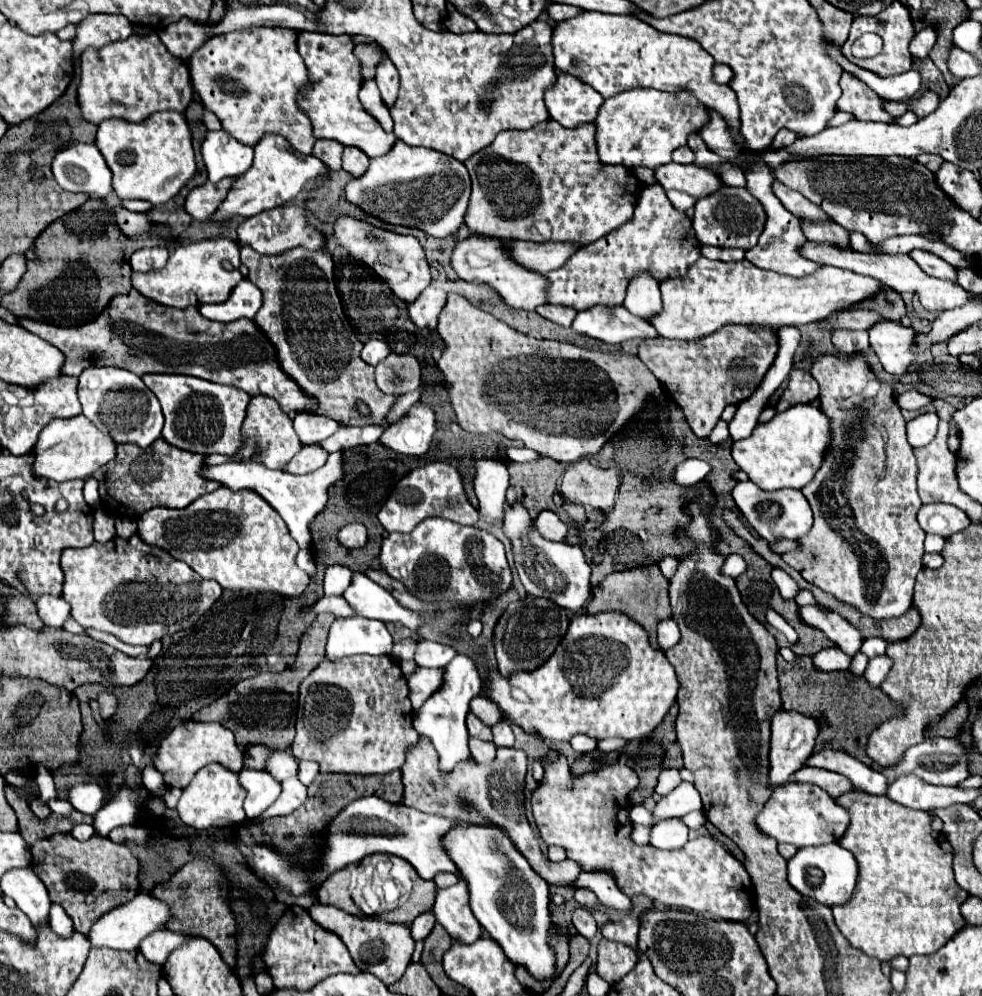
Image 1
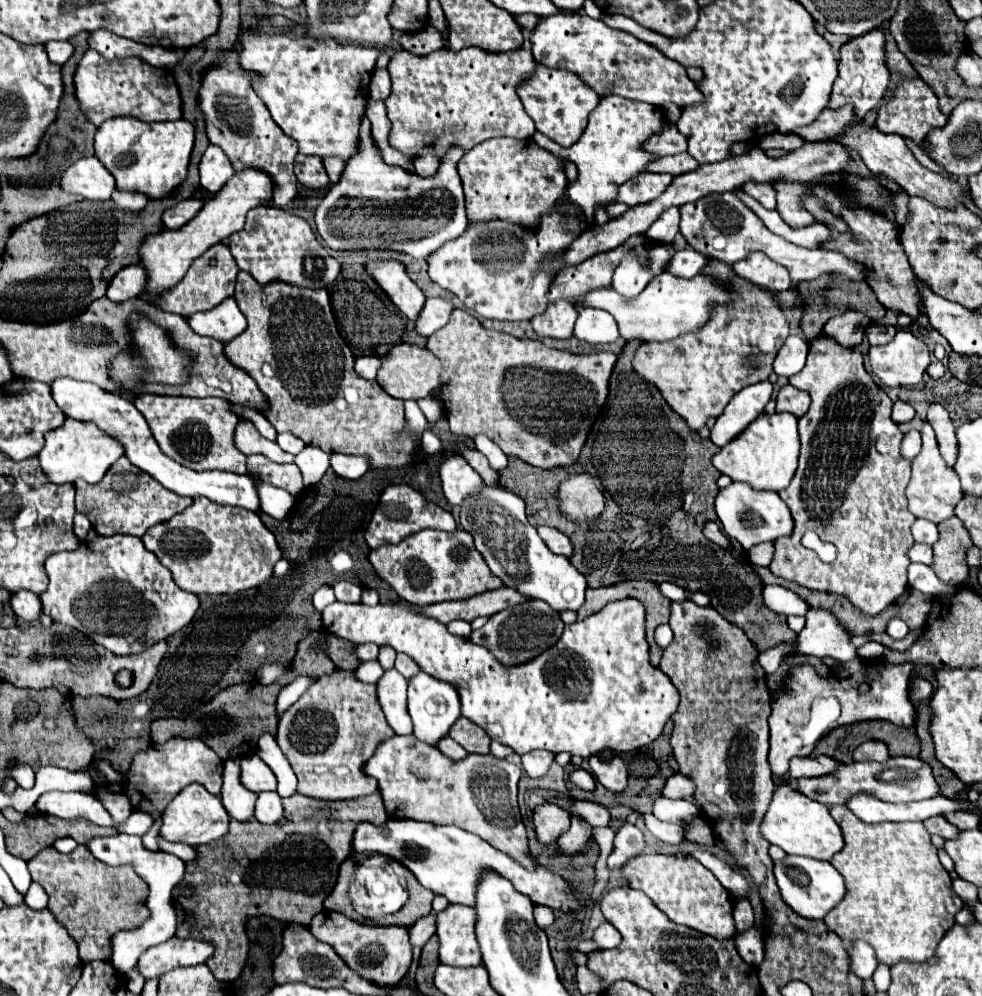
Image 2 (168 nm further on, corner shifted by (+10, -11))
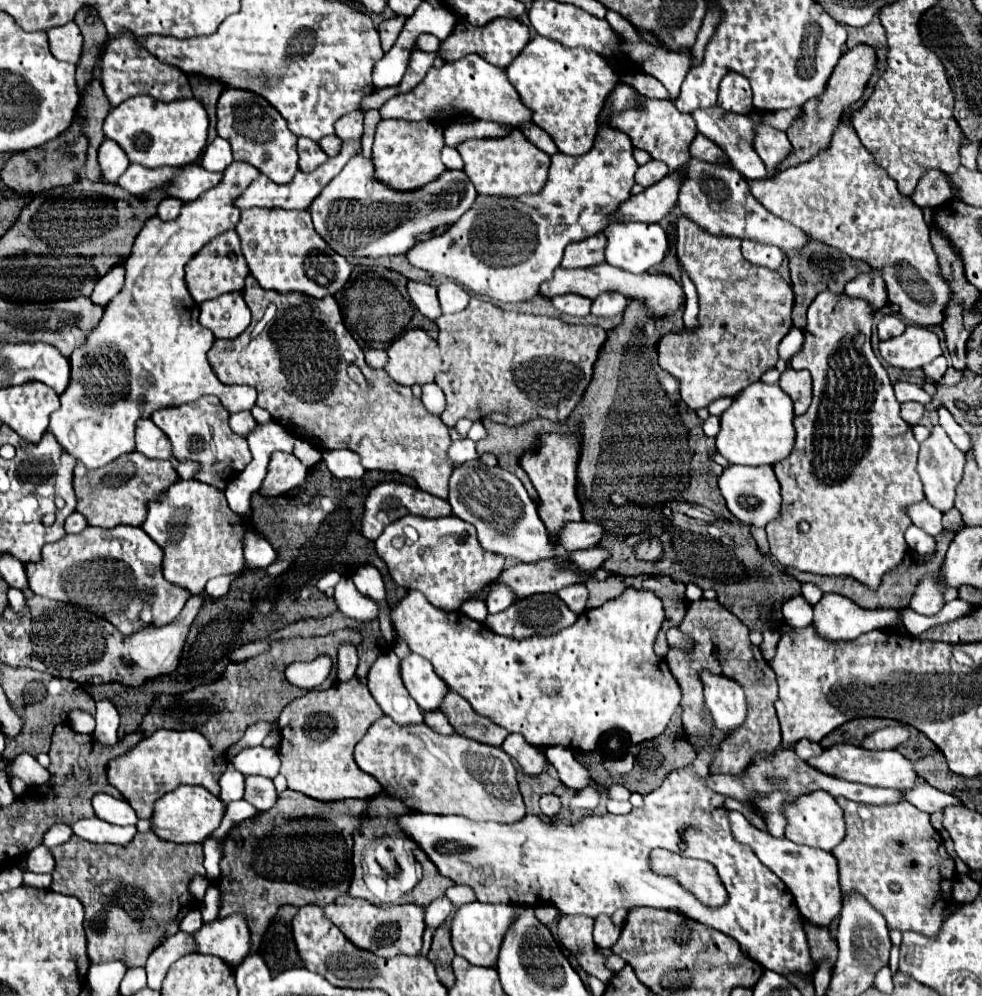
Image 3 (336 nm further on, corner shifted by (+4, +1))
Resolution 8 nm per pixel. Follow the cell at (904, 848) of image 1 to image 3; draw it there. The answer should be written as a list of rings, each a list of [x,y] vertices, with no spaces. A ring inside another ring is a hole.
[[[839,796],[837,802],[845,816],[845,838],[833,848],[831,854],[839,862],[843,894],[849,894],[849,890],[859,890],[885,916],[889,930],[915,930],[925,936],[935,936],[943,924],[943,910],[953,902],[951,886],[955,880],[955,864],[945,852],[939,832],[931,826],[929,814],[909,806],[905,800],[897,804],[873,806],[851,802]]]

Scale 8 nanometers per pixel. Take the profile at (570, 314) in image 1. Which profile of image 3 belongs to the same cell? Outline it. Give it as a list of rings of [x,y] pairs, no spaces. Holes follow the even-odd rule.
[[[563,294],[551,300],[551,304],[565,314],[571,316],[587,316],[591,310],[591,300],[585,296],[577,296],[577,294]]]

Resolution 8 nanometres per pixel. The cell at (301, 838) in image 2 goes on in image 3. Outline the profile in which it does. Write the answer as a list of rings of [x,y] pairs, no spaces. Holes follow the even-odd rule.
[[[285,790],[285,792],[279,796],[279,800],[277,800],[277,804],[273,806],[273,810],[263,812],[263,814],[259,814],[259,816],[253,818],[253,820],[241,822],[241,832],[235,830],[235,832],[227,838],[227,842],[225,842],[225,856],[223,856],[223,860],[221,860],[221,878],[219,878],[219,882],[217,882],[219,888],[221,888],[221,892],[223,892],[221,916],[229,916],[229,914],[233,914],[233,912],[245,912],[245,914],[247,914],[247,918],[249,918],[249,928],[251,928],[251,938],[253,938],[253,950],[251,950],[251,952],[257,952],[263,934],[267,932],[267,928],[271,926],[277,910],[279,910],[283,904],[293,904],[293,906],[297,906],[297,908],[301,908],[301,906],[305,906],[305,904],[327,906],[327,904],[331,904],[335,898],[339,898],[341,894],[345,894],[345,892],[349,890],[349,884],[351,884],[351,878],[353,878],[353,862],[351,862],[351,858],[353,858],[353,850],[351,850],[351,846],[353,846],[353,830],[359,826],[359,814],[363,814],[367,802],[369,802],[369,800],[365,800],[365,802],[353,802],[353,800],[349,800],[349,802],[327,802],[327,804],[323,804],[323,802],[313,802],[311,798],[305,798],[303,794],[297,794],[297,792],[293,792],[293,790]]]

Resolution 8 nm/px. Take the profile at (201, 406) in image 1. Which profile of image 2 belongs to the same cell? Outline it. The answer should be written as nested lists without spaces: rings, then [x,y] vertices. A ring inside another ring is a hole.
[[[135,396],[133,404],[149,422],[149,428],[161,452],[175,462],[193,470],[225,470],[245,474],[247,456],[237,450],[233,436],[239,424],[237,414],[231,410],[227,398],[185,398],[185,396]]]

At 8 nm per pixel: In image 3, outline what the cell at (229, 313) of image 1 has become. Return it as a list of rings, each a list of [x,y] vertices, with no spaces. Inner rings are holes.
[[[227,292],[201,304],[201,324],[213,332],[215,338],[237,338],[249,324],[251,312],[241,292]]]

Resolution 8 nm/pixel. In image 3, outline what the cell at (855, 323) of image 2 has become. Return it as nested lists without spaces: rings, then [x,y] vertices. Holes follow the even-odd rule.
[[[871,268],[869,272],[857,274],[853,278],[853,282],[847,282],[845,294],[853,296],[853,298],[865,298],[865,300],[869,300],[875,310],[881,310],[887,304],[885,282],[883,282],[879,270],[875,270],[875,268]]]

